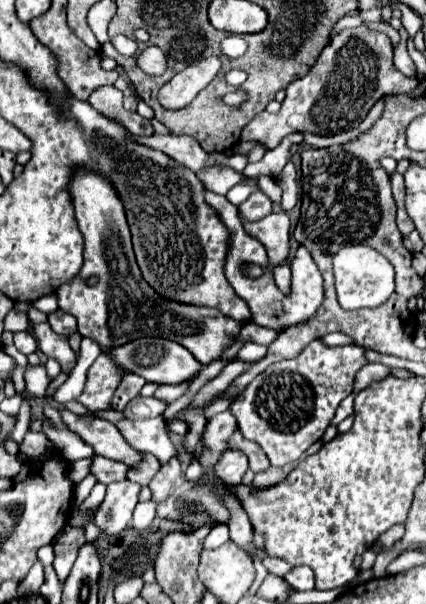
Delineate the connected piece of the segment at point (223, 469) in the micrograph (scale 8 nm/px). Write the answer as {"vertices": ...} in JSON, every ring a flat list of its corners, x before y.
{"vertices":[[225,450,225,456,221,456,221,460,217,462,217,468,215,468,215,474,227,482,227,484,239,484,243,474,247,472,249,464,247,464,247,456,243,452,237,452,237,450]]}

